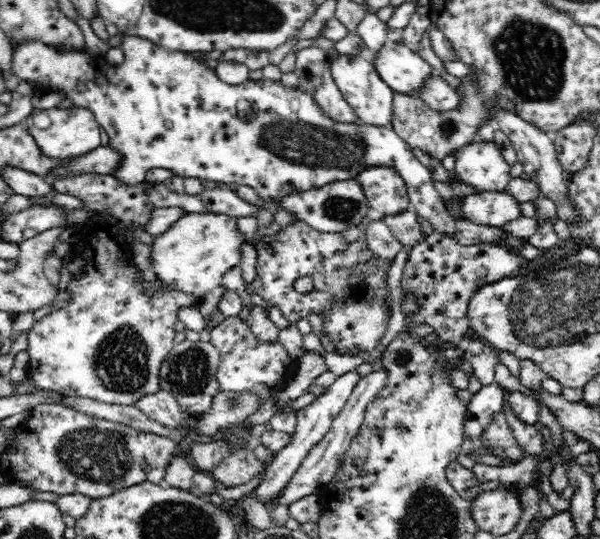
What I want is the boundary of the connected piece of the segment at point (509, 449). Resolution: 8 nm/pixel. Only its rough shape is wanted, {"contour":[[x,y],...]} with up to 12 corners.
{"contour":[[503,412],[482,434],[486,448],[515,463],[523,459]]}

